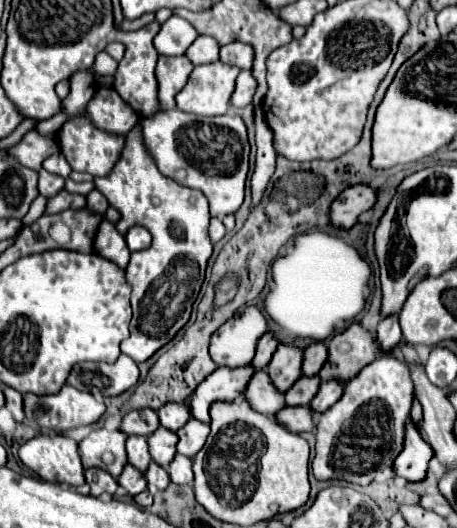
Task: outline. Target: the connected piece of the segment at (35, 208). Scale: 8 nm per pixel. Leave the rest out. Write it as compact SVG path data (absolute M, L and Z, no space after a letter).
M39 195L39 197L37 197L33 203L31 203L31 209L29 209L29 213L23 217L23 225L37 221L37 219L43 215L43 211L45 211L45 203L47 203L47 199Z

